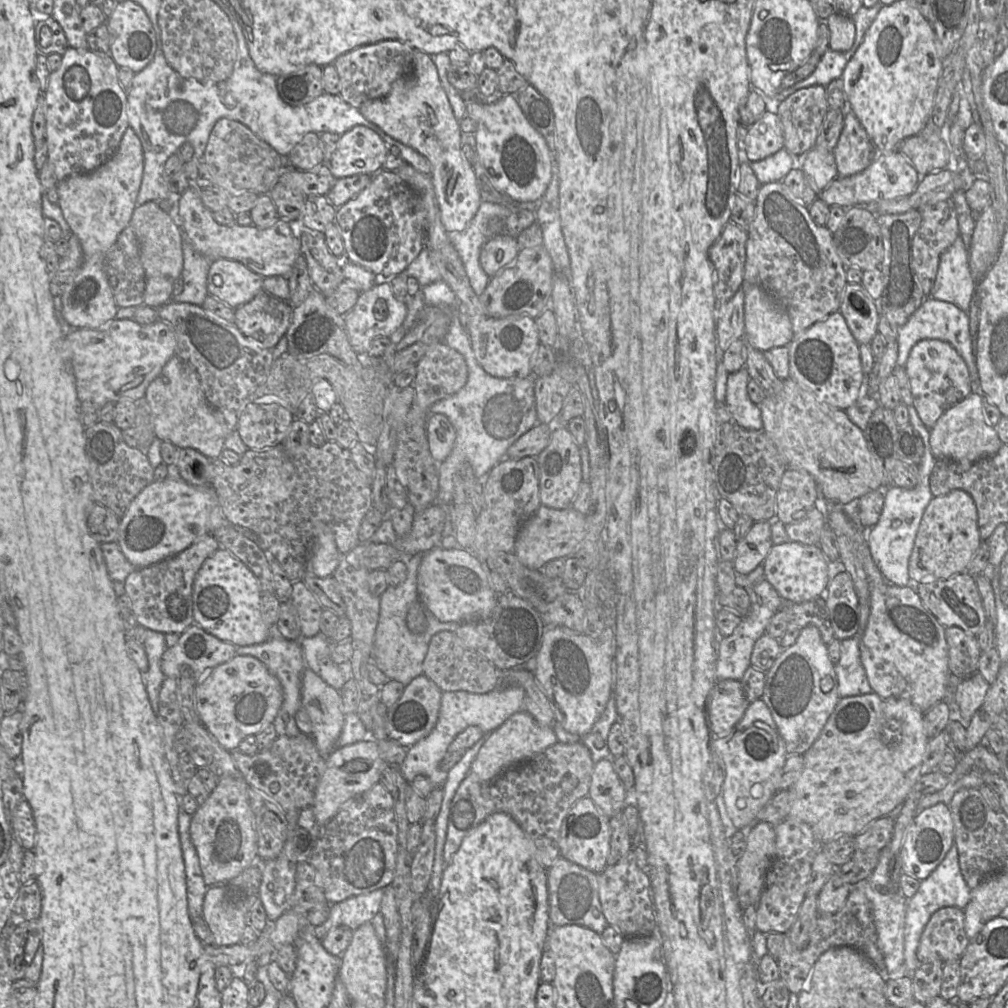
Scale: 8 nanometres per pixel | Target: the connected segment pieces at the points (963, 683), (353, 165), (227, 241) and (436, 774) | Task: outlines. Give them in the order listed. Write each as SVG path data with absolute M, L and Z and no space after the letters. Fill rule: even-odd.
M979 672L959 681L956 686L954 701L960 710L960 722L966 729L975 712L982 706L989 688L990 685Z
M356 125L342 134L328 168L336 178L357 174L375 175L386 160L388 147L373 130Z
M191 185L178 200L181 228L193 248L212 260L225 258L239 261L263 277L284 276L288 279L297 258L301 255L297 229L299 225L281 218L266 229L260 229L253 224L250 226L241 226L237 223L221 225L214 220L213 212L203 204L199 189Z
M498 686L482 694L462 690L442 692L437 722L427 736L407 748L406 757L399 765L402 776L411 783L417 775L423 775L433 787L443 787L448 772L442 771L439 764L454 738L469 726L478 726L483 733L492 733L511 715L525 710L524 695L524 689L520 686Z

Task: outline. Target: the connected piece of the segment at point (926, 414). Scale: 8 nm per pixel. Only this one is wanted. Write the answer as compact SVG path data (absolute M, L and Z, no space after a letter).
M939 339L920 340L912 347L904 368L910 381L912 403L928 428L932 428L947 409L972 392L967 365L948 342Z

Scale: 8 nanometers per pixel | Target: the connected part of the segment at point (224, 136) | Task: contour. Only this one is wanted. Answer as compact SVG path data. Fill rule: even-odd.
M220 118L213 126L202 161L210 169L213 184L232 196L247 191L259 195L269 194L286 169L286 157L282 157L247 126L228 118Z

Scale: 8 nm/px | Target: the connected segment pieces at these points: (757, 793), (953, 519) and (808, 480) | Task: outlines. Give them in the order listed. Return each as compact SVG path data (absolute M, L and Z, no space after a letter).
M758 699L753 702L750 702L742 719L737 723L737 725L732 729L732 731L725 737L715 737L715 739L712 740L712 749L716 750L719 753L719 755L721 756L722 760L725 764L725 779L723 782L722 795L723 795L727 814L728 814L729 818L731 819L733 825L736 827L737 830L748 830L755 822L764 822L764 821L757 821L757 814L777 792L777 784L780 779L781 770L788 757L785 742L782 739L782 737L778 731L778 728L772 718L771 712L769 710L769 708L767 707L767 705L765 704L765 702L762 699Z
M955 489L946 495L933 497L923 513L909 559L911 585L927 580L948 579L966 572L981 543L977 507L969 493Z
M788 468L778 488L775 519L785 525L797 523L816 506L827 513L831 504L820 497L818 485L808 472Z

